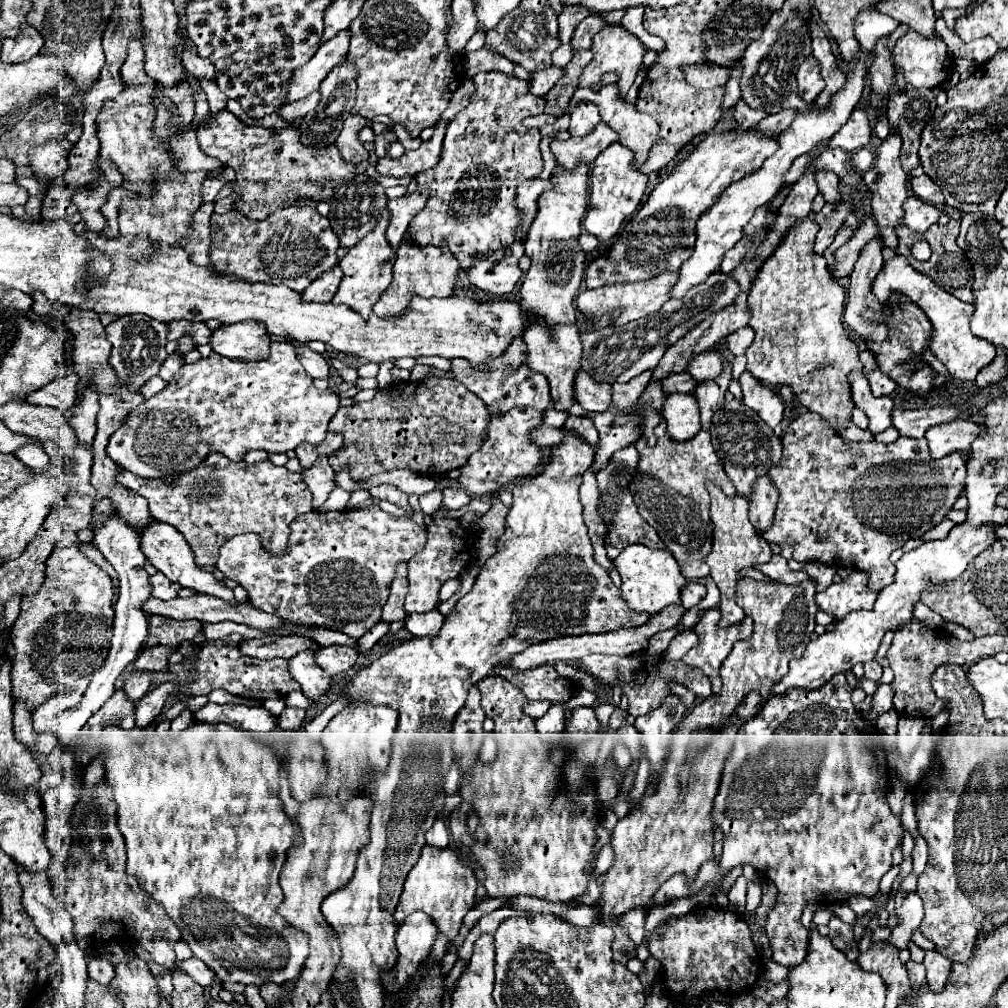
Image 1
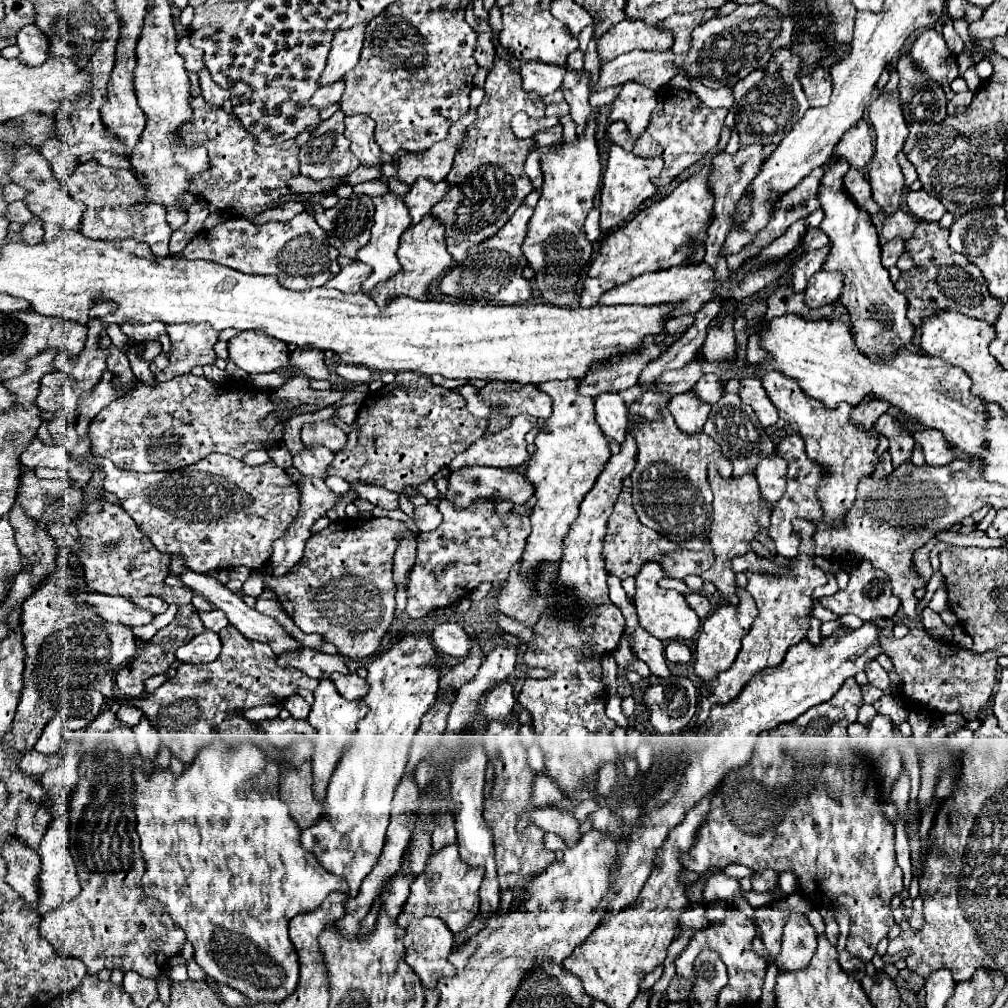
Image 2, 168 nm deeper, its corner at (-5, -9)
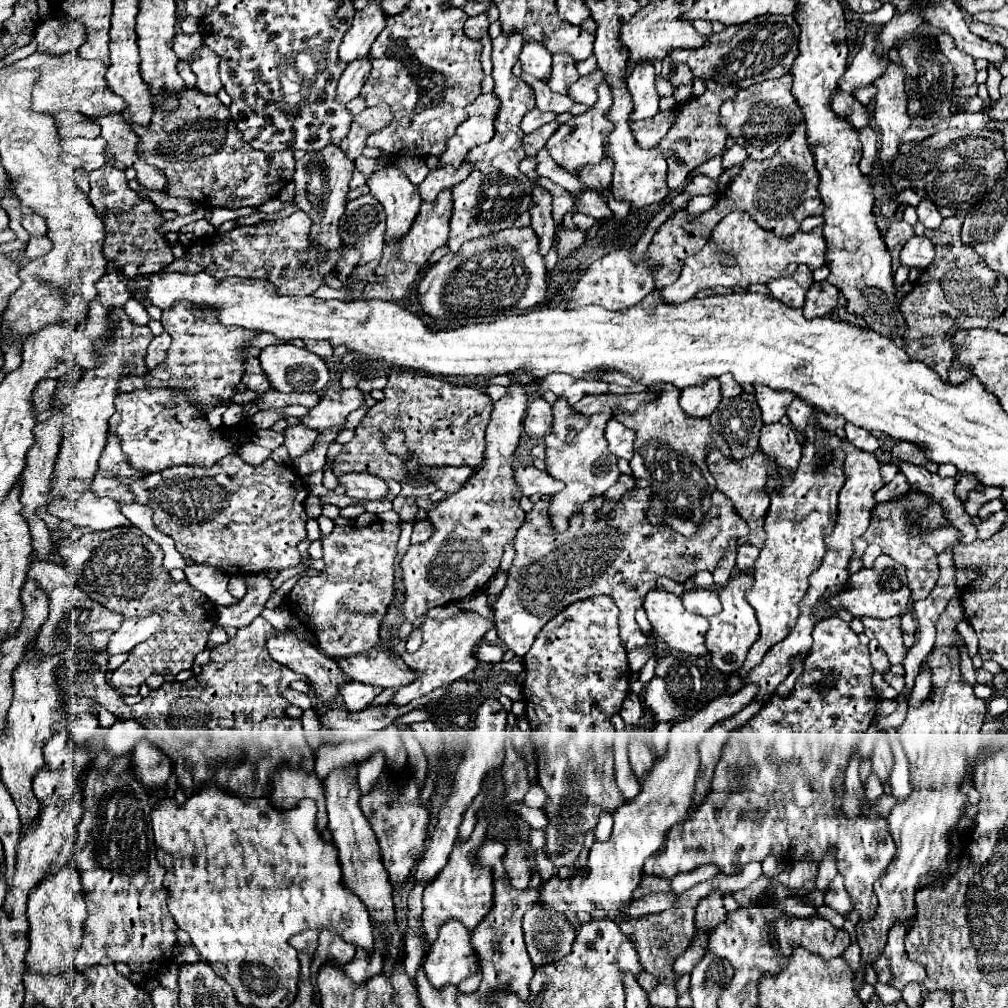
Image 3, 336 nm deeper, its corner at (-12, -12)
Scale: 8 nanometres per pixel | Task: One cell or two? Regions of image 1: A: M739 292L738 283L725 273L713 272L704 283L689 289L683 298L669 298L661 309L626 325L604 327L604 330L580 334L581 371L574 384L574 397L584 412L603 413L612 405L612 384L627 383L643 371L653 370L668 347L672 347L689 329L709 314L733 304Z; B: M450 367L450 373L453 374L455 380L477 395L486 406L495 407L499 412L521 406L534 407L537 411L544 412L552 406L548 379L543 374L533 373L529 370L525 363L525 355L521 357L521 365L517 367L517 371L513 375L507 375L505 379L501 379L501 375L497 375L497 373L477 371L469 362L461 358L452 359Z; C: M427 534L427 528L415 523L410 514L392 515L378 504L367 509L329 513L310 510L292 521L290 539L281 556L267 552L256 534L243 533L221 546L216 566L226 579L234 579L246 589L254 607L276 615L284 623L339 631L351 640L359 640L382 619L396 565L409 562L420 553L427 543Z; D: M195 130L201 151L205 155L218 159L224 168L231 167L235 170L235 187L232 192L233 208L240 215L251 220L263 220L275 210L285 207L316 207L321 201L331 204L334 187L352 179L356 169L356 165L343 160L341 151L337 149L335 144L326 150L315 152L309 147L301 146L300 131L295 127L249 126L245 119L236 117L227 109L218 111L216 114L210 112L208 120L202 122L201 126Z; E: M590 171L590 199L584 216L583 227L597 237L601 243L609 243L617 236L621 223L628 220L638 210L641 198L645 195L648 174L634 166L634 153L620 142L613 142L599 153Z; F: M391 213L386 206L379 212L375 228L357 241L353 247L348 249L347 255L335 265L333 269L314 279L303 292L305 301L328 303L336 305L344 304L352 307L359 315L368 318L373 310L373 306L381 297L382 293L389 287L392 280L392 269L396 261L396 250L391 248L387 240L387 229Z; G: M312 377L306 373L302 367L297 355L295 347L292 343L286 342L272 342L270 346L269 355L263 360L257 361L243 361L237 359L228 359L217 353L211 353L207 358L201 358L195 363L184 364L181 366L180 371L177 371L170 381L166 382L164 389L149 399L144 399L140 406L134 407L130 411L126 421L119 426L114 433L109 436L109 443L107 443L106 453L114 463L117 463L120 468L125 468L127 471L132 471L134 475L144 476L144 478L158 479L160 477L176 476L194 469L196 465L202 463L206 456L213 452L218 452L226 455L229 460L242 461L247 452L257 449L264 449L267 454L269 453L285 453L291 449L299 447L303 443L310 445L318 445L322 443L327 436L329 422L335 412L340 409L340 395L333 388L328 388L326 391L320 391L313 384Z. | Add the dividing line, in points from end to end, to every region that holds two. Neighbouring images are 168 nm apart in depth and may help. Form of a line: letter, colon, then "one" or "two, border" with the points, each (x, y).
A: two, border (581, 370), (584, 370), (598, 381), (611, 384)
B: one
C: one
D: one
E: one
F: two, border (338, 263), (343, 276), (338, 284), (336, 293), (331, 299), (332, 301)
G: one

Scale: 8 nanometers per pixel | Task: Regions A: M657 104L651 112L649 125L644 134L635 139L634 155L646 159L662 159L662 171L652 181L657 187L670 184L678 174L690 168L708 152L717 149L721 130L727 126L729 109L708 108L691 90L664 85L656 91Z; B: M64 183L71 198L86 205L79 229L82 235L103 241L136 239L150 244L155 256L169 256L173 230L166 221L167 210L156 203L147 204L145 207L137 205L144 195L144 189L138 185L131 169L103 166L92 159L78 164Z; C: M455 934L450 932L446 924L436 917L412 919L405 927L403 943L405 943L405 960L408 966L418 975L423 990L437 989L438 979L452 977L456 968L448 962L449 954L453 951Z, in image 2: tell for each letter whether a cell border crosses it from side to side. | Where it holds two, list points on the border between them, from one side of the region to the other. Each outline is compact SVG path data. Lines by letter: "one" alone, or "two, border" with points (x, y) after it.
A: one
B: one
C: one

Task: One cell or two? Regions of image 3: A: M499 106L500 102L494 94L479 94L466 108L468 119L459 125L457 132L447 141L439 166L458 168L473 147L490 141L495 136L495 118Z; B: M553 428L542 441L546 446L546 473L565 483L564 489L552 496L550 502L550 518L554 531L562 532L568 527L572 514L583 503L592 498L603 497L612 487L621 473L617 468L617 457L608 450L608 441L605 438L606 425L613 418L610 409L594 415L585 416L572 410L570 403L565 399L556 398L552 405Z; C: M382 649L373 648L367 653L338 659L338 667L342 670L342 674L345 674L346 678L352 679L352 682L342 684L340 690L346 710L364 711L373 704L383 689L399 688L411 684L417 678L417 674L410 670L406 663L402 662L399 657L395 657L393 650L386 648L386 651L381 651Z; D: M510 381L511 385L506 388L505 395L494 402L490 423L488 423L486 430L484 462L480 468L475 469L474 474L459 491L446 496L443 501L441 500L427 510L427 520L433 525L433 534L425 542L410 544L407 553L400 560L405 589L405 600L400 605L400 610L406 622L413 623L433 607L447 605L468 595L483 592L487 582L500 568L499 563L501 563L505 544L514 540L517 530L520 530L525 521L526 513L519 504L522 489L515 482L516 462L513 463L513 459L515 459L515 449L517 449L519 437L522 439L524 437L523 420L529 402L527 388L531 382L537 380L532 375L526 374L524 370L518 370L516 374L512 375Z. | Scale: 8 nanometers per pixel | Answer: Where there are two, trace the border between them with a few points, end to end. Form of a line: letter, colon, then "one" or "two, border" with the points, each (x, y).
A: one
B: one
C: two, border (352, 682), (357, 681), (377, 685), (382, 689)
D: one

